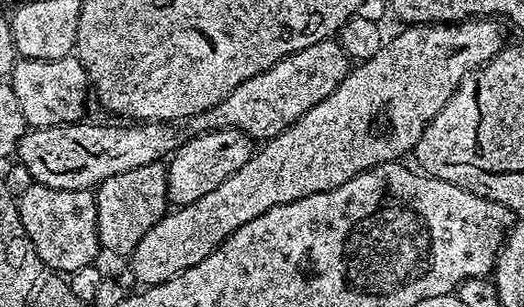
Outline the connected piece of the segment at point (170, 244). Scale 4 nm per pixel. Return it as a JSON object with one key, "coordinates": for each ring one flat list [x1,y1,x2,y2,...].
{"coordinates":[[484,16,454,24,411,24,403,28,403,31,392,42,390,39,381,47,377,52,377,56,358,63,354,69,347,73,345,80,341,80,338,88,333,92,329,92,329,96,325,96,325,100,321,100,321,104,309,108,309,112,305,112,305,116,301,116,301,120,294,122,293,125,285,132,281,132,276,138,264,141,262,143,263,150,256,149,252,153,250,160,240,170,233,172,233,176,229,176,229,180,225,180,225,184,217,184,217,188,213,188,213,192,208,192,206,196,201,196,201,200,193,200,193,204,185,204,184,206,172,209,161,221,153,224,153,228,149,228,149,232,145,232,145,236,141,236,137,246,130,252,129,261,131,261,132,276,144,287,161,284,165,280,185,272,185,268,189,268,193,264,201,264,201,260,205,260,205,256,209,256,209,252,216,250,228,236,233,232,237,232,237,228,241,228,241,224,249,224,249,220,269,212,269,208,280,206,281,204,289,204,293,200,301,200,305,196,313,196,317,192,329,192,333,188,345,184,345,180,353,180,353,176,357,176,369,168,380,166,386,162,398,162,404,157,402,154,410,155,414,151,421,132,425,132,425,128,431,123,433,116,437,116,437,112,441,112,441,108,445,108,449,96,453,96,453,92,459,87,464,76,470,70,474,70,475,67,488,62,497,51,503,49,505,39,503,39,503,30,498,24,500,25,494,17]]}

